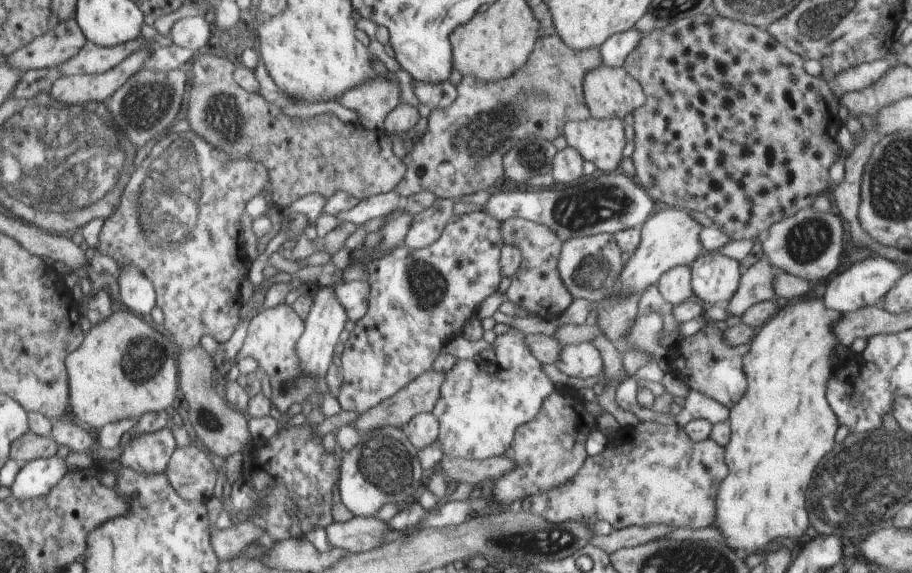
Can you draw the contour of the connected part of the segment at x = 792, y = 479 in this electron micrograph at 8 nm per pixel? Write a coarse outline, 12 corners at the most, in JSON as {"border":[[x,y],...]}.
{"border":[[782,303],[729,409],[724,546],[808,528],[842,313]]}

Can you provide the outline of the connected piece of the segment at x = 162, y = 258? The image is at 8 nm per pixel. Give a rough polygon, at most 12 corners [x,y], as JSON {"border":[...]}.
{"border":[[157,143],[96,250],[138,266],[180,350],[232,340],[256,159]]}

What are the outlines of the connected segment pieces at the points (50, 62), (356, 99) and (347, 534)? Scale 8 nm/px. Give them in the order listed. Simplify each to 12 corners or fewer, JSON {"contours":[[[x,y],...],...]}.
{"contours":[[[61,22],[8,57],[23,75],[78,56],[89,40]],[[388,71],[348,90],[339,102],[356,111],[366,129],[381,132],[400,103]],[[354,517],[326,529],[331,546],[364,553],[382,546],[388,522]]]}

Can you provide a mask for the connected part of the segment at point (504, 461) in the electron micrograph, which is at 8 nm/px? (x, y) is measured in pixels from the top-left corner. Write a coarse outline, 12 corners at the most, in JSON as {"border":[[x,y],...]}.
{"border":[[507,454],[440,460],[446,480],[473,485],[514,470]]}

